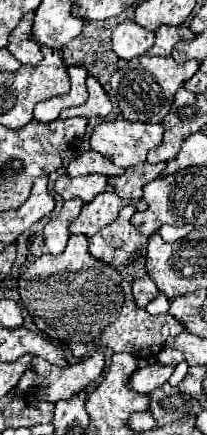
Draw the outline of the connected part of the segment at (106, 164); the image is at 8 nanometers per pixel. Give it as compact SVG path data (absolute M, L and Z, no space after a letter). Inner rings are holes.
M86 151L80 157L76 157L70 165L68 165L68 175L70 177L80 177L80 175L90 175L90 173L100 173L106 177L112 175L122 175L124 169L116 167L108 157L104 157L98 151Z

